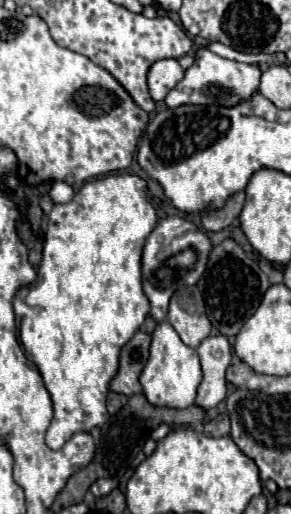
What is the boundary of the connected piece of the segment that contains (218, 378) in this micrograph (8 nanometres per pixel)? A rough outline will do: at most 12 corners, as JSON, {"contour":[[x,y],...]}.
{"contour":[[208,336],[196,350],[202,382],[194,404],[208,412],[226,398],[230,344]]}

